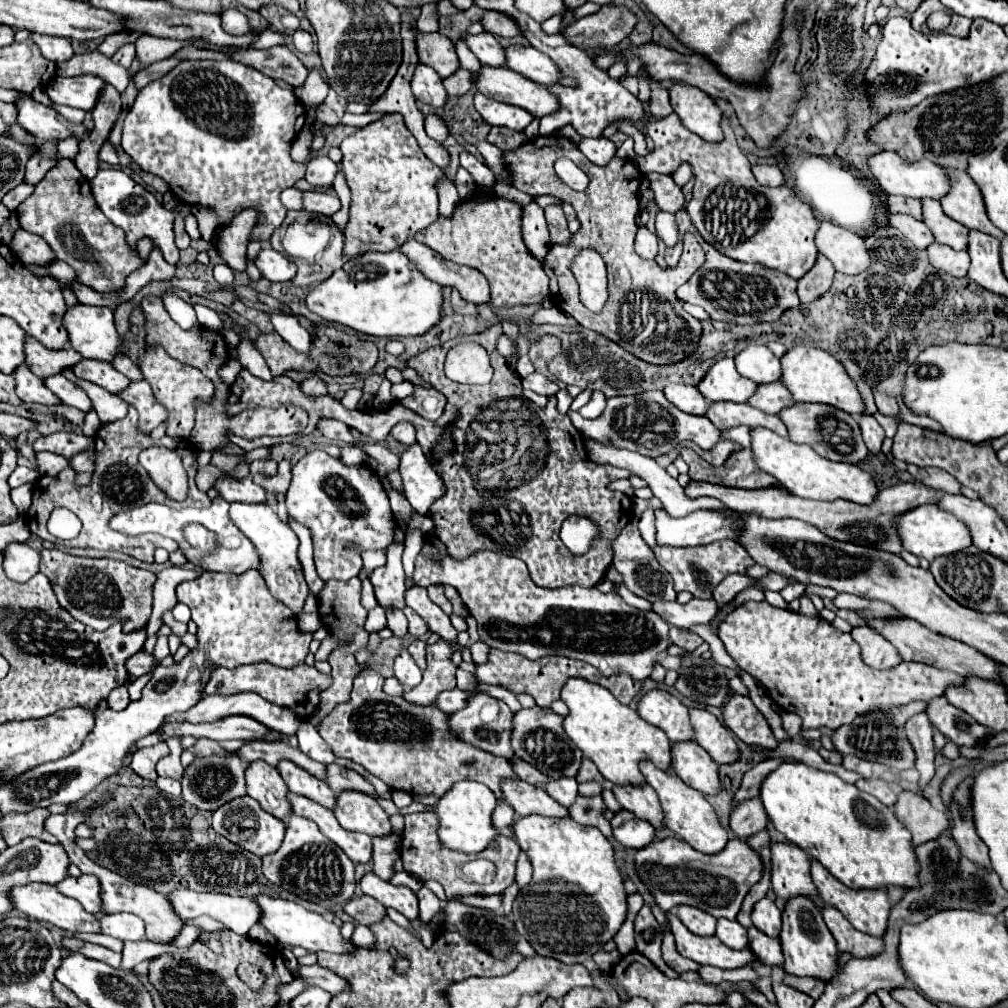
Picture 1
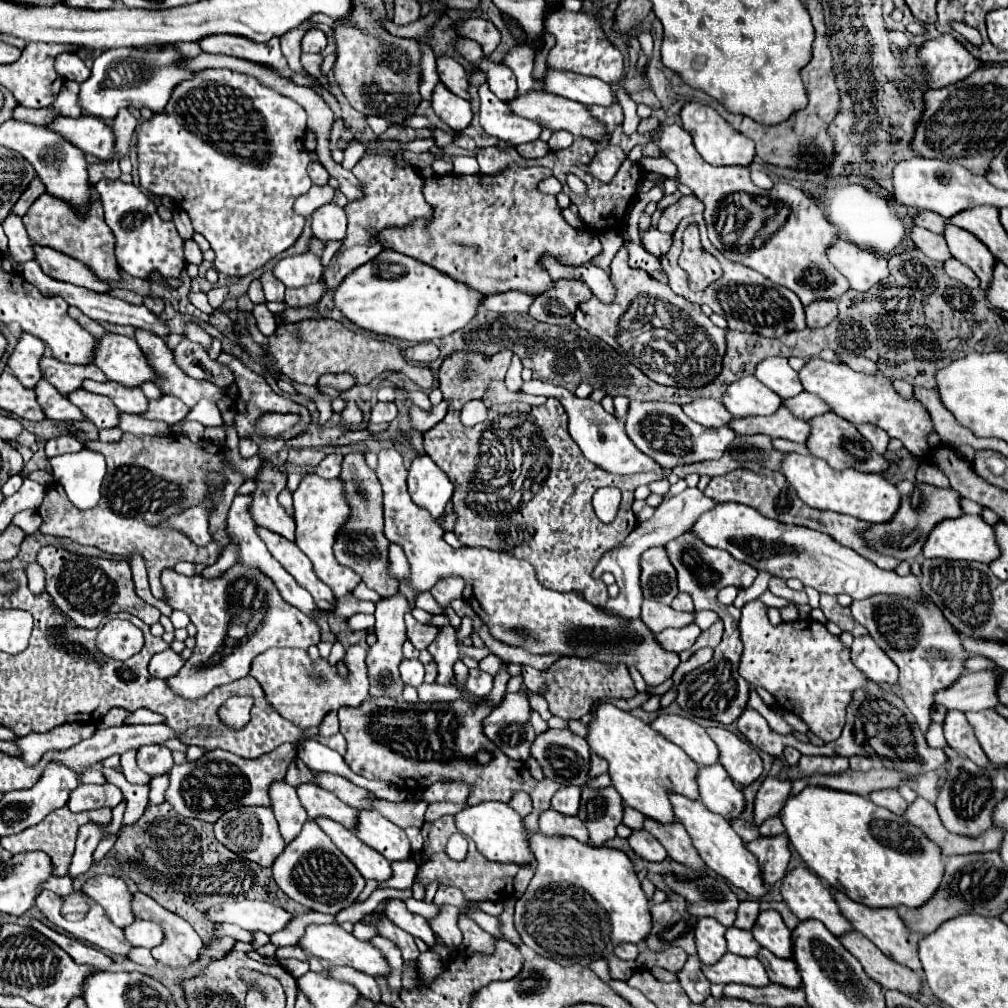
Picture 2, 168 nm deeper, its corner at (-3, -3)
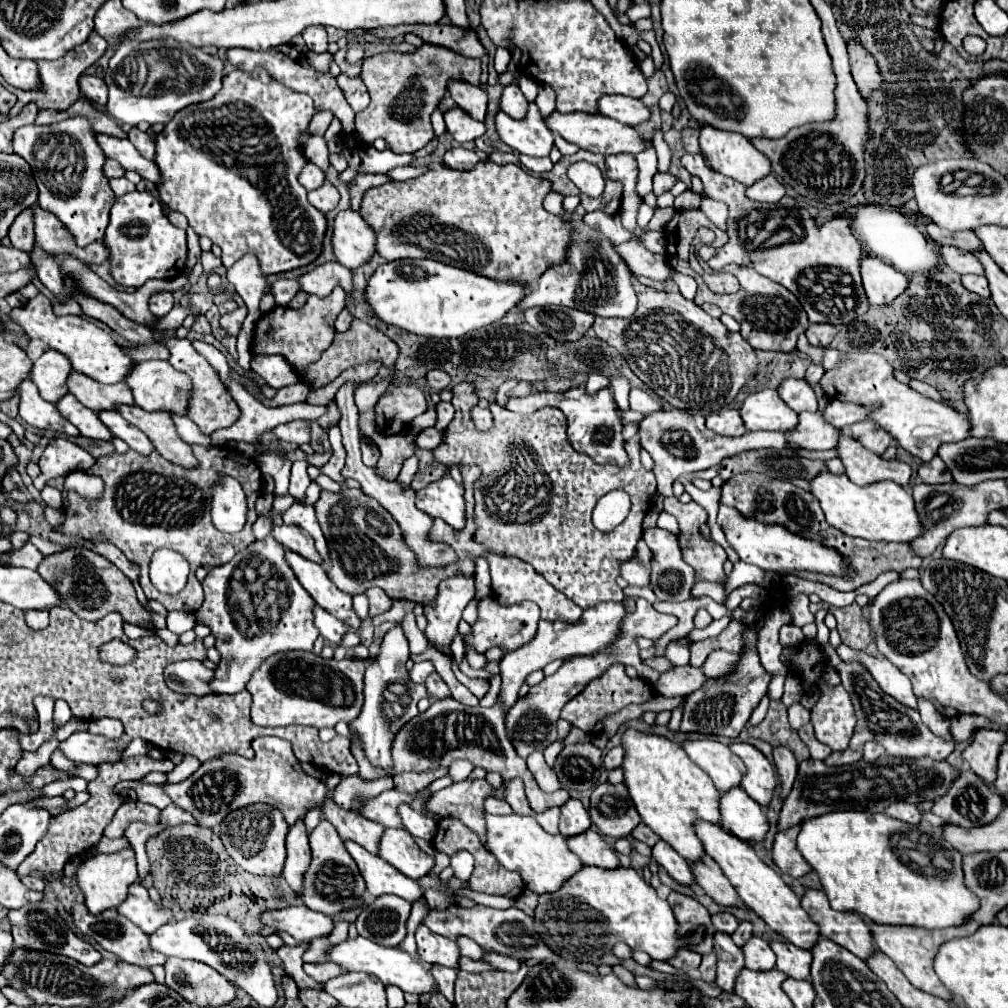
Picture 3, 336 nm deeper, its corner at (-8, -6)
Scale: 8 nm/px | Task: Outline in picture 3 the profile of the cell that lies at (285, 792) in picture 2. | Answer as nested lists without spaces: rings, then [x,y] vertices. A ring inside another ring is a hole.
[[[298,819],[290,825],[286,835],[286,865],[284,865],[284,879],[288,885],[298,893],[302,887],[302,873],[306,873],[306,865],[310,863],[310,847],[308,847],[308,831],[304,819]]]

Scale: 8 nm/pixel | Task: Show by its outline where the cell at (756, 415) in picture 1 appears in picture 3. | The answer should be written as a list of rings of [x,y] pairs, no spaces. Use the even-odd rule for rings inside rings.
[[[804,411],[798,415],[798,425],[786,435],[788,443],[794,443],[804,449],[834,449],[838,443],[838,429],[822,421],[820,413]]]

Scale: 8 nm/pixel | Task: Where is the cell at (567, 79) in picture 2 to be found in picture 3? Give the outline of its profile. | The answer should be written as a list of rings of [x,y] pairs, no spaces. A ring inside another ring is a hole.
[[[602,95],[598,99],[598,113],[612,117],[624,125],[638,125],[650,117],[650,109],[640,99],[624,95]]]

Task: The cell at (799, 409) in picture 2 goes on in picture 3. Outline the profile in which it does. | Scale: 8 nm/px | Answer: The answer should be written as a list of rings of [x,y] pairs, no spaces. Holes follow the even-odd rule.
[[[830,399],[828,405],[824,407],[824,411],[820,411],[820,415],[824,417],[824,421],[834,425],[836,429],[842,429],[842,427],[848,427],[856,421],[864,421],[866,409],[860,409],[860,405],[852,405],[846,401]]]

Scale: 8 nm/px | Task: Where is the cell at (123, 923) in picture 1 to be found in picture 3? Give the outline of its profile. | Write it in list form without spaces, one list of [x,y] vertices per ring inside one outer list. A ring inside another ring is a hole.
[[[206,915],[202,919],[182,919],[170,921],[150,935],[150,945],[162,953],[180,959],[196,959],[214,967],[228,981],[240,985],[260,1007],[272,1007],[278,999],[276,983],[268,967],[268,957],[262,953],[260,945],[252,941],[244,929],[230,917]]]

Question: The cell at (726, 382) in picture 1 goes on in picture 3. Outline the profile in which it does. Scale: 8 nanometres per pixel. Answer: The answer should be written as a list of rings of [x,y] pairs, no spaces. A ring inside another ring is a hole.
[[[776,389],[750,393],[740,407],[740,417],[748,431],[788,431],[796,421],[796,413],[780,399]]]

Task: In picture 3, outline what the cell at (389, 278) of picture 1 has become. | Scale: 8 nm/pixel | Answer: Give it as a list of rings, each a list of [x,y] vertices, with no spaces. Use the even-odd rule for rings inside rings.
[[[398,259],[380,265],[368,279],[364,297],[372,313],[386,325],[414,335],[450,339],[500,321],[526,295],[526,287],[490,281],[478,273],[432,259]]]

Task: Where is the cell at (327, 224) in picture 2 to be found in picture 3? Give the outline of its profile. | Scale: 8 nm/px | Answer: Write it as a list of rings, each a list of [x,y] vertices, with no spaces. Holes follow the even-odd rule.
[[[340,211],[334,217],[332,249],[340,265],[356,269],[374,253],[374,231],[356,211]]]

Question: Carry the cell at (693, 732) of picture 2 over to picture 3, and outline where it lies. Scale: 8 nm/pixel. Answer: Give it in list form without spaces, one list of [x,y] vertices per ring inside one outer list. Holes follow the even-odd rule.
[[[696,737],[686,739],[682,747],[688,753],[688,757],[710,775],[718,791],[740,785],[742,773],[746,771],[744,763],[734,753],[730,753],[730,749],[724,743],[710,737]]]

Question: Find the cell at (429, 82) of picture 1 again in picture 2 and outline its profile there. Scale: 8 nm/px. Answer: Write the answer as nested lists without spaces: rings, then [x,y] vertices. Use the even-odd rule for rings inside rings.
[[[437,84],[435,92],[433,92],[433,102],[431,102],[435,114],[453,130],[453,132],[461,132],[465,130],[471,120],[473,120],[473,112],[471,112],[471,104],[463,98],[457,98],[453,92],[445,90],[443,84]]]

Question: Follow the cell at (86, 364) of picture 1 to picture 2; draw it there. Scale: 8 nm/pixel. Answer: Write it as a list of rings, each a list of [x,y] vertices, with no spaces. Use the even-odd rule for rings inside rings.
[[[85,380],[83,388],[93,392],[93,394],[103,394],[107,398],[113,400],[113,404],[119,408],[119,412],[125,414],[145,414],[149,400],[145,398],[145,394],[139,388],[125,388],[125,386],[117,386],[117,382],[93,382],[93,380]]]

